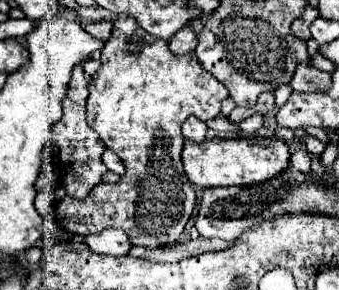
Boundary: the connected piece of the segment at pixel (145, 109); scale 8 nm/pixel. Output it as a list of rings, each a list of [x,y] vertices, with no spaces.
[[[117,16],[111,38],[101,48],[101,70],[89,82],[89,98],[87,98],[87,122],[101,136],[107,148],[119,154],[125,164],[125,174],[115,184],[97,184],[87,198],[77,200],[65,196],[57,204],[57,222],[63,230],[72,235],[89,235],[99,233],[105,228],[121,228],[129,234],[133,246],[171,246],[179,240],[191,212],[195,206],[195,190],[183,172],[181,150],[183,150],[183,134],[181,124],[189,116],[197,116],[199,120],[211,120],[219,116],[221,102],[227,98],[225,86],[215,80],[207,70],[201,68],[195,54],[175,56],[169,52],[167,42],[147,34],[131,16]]]

